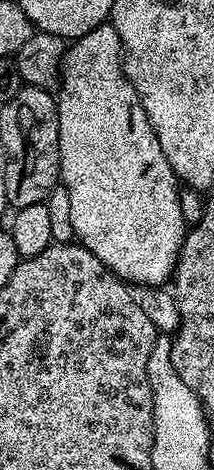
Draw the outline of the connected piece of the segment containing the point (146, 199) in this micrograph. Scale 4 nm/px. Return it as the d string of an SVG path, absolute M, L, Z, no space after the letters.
M112 22L101 23L64 48L55 98L61 158L59 183L67 189L67 197L71 197L71 225L75 225L76 242L95 253L103 266L130 285L160 288L168 284L187 230L179 180L167 157L163 157L159 137L155 137L155 129L125 75L121 38L115 33Z

